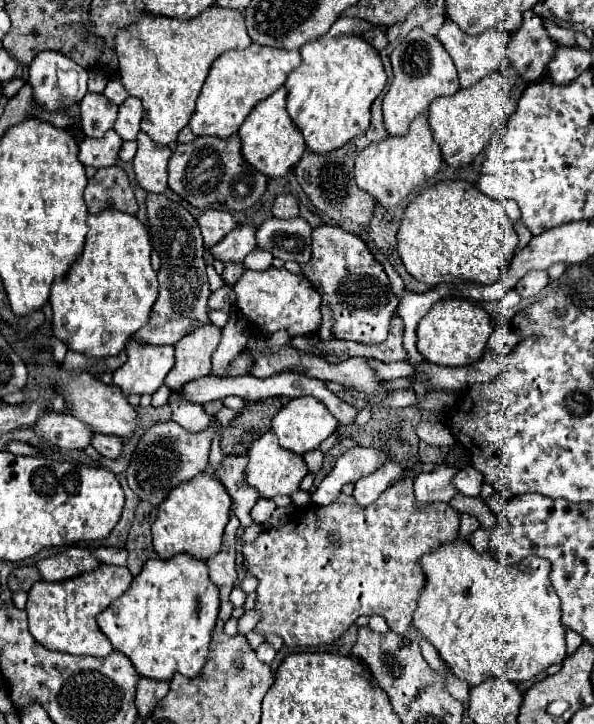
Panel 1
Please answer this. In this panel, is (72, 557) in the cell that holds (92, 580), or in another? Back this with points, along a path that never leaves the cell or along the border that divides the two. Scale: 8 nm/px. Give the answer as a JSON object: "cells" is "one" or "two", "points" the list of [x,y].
{"cells":"two","points":[[41,580],[48,583],[65,581],[66,579],[77,577],[86,571],[93,571],[101,564]]}

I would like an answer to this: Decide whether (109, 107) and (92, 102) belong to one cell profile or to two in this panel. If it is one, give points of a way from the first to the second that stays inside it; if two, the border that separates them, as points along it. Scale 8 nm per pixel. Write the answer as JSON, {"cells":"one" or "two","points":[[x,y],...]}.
{"cells":"one","points":[[100,105]]}

